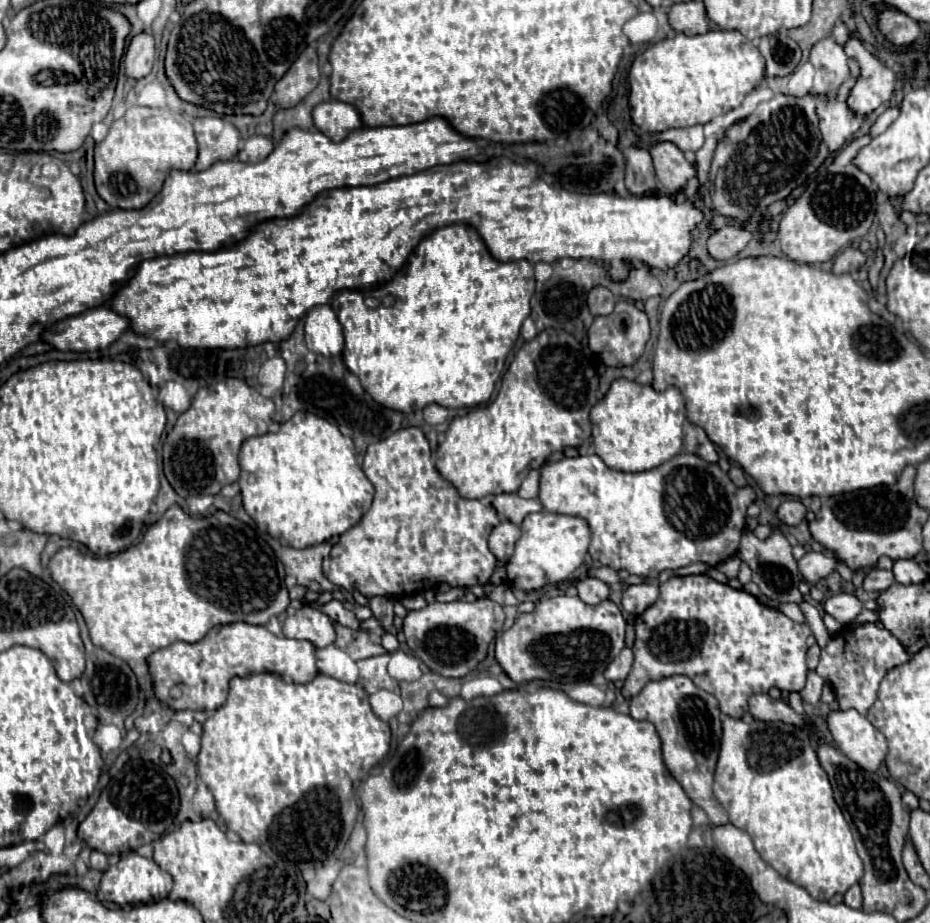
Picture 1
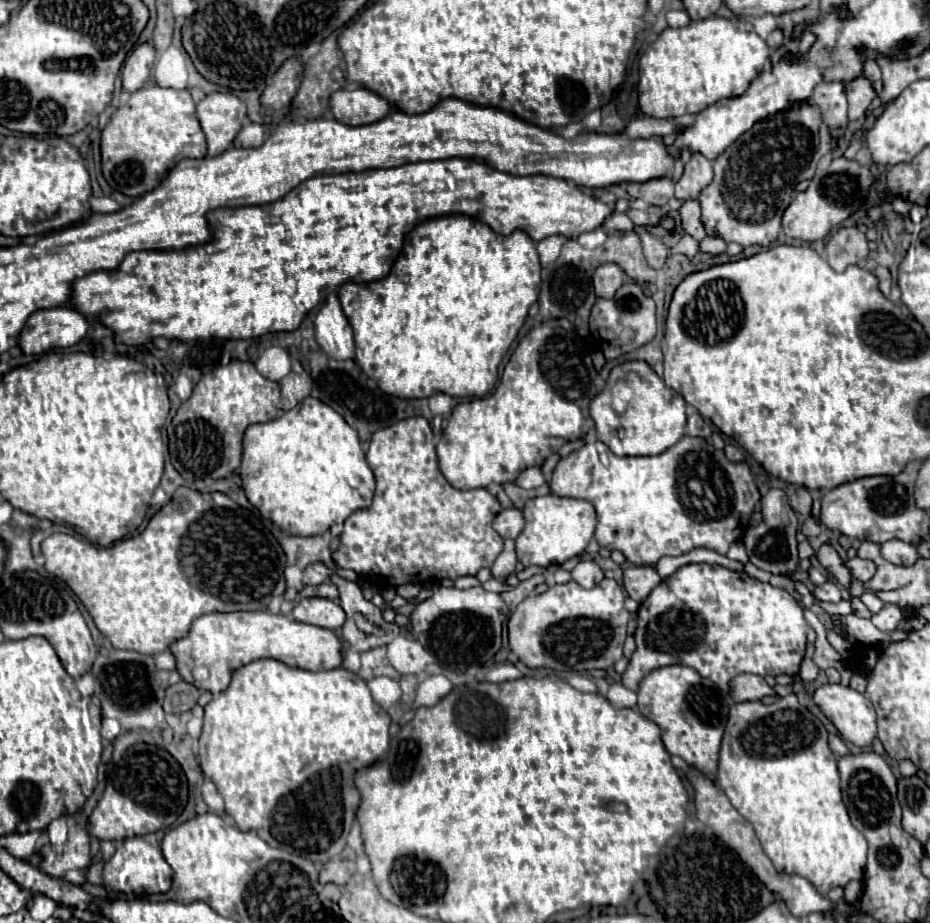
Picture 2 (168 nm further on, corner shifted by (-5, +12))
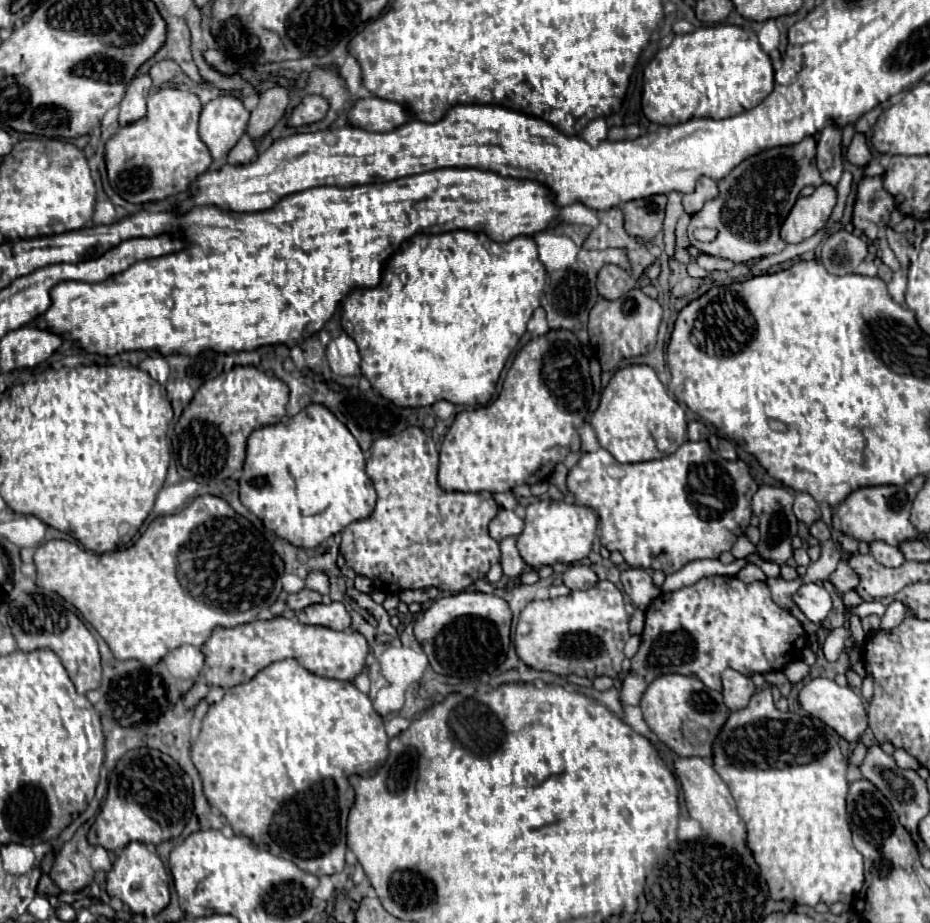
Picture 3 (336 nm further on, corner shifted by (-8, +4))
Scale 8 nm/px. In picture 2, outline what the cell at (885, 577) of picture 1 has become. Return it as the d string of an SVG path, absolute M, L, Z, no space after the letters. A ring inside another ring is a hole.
M854 557L846 563L846 567L850 569L850 573L858 579L858 581L870 581L874 575L876 575L876 563L874 561L868 561L868 559L860 559L860 557Z

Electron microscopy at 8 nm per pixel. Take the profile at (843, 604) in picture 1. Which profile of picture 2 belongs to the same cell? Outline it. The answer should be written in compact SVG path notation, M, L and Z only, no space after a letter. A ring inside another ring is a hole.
M826 581L824 585L816 587L814 595L816 595L820 601L828 601L828 603L838 603L838 601L842 601L842 589L840 589L840 585L836 585L834 581Z

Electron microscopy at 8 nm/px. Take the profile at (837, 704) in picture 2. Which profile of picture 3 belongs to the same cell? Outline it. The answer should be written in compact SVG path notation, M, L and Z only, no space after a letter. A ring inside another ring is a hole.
M815 677L805 681L799 691L799 703L807 713L821 719L825 725L835 729L847 741L857 741L867 729L867 713L861 697L851 687L839 687L835 681L827 677Z

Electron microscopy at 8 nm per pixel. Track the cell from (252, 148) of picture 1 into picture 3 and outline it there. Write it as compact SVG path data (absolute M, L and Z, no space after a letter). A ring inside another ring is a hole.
M243 135L237 145L229 151L227 163L229 165L249 165L257 157L257 149L253 145L253 139L249 135Z

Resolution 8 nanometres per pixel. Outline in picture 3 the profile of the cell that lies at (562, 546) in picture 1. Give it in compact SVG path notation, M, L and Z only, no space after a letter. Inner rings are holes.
M539 499L527 505L525 527L515 537L517 549L527 565L539 569L543 565L553 563L575 563L589 555L591 543L597 535L597 515L589 507L553 501L553 499Z

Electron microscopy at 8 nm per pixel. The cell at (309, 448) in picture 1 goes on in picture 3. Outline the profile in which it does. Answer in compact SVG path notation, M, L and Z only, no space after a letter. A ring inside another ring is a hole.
M313 403L295 417L283 423L259 427L249 435L247 459L243 465L243 475L239 477L239 499L263 521L265 529L295 547L311 549L341 533L353 521L371 515L377 495L365 473L365 459L369 459L369 450L361 451L353 433L349 433L349 429L327 407Z

